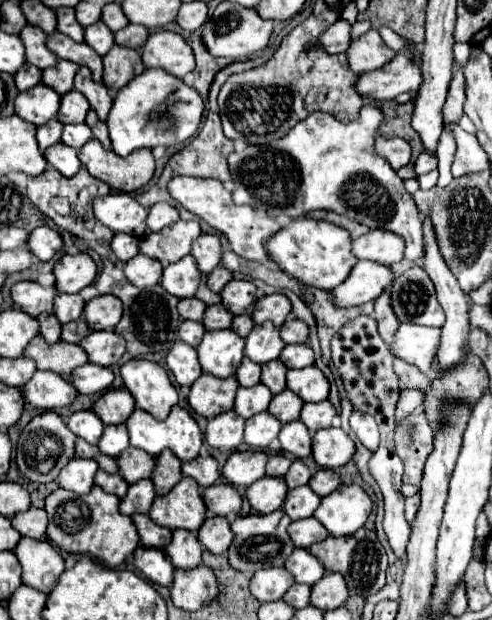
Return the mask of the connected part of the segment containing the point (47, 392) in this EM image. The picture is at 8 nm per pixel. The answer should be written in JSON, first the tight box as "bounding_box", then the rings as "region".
{"bounding_box":[23,371,79,411],"region":[[[37,371],[23,387],[23,395],[31,407],[53,411],[71,405],[79,393],[71,381],[65,381],[57,373]]]}

